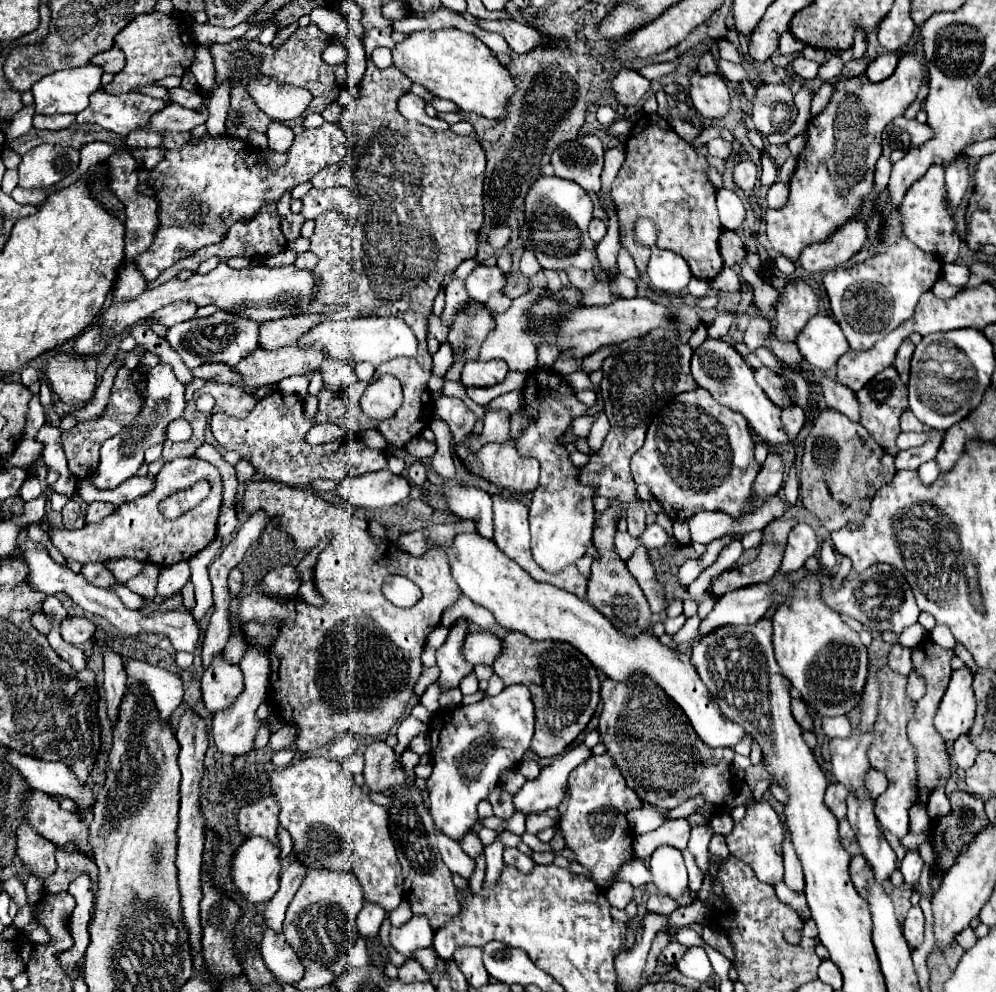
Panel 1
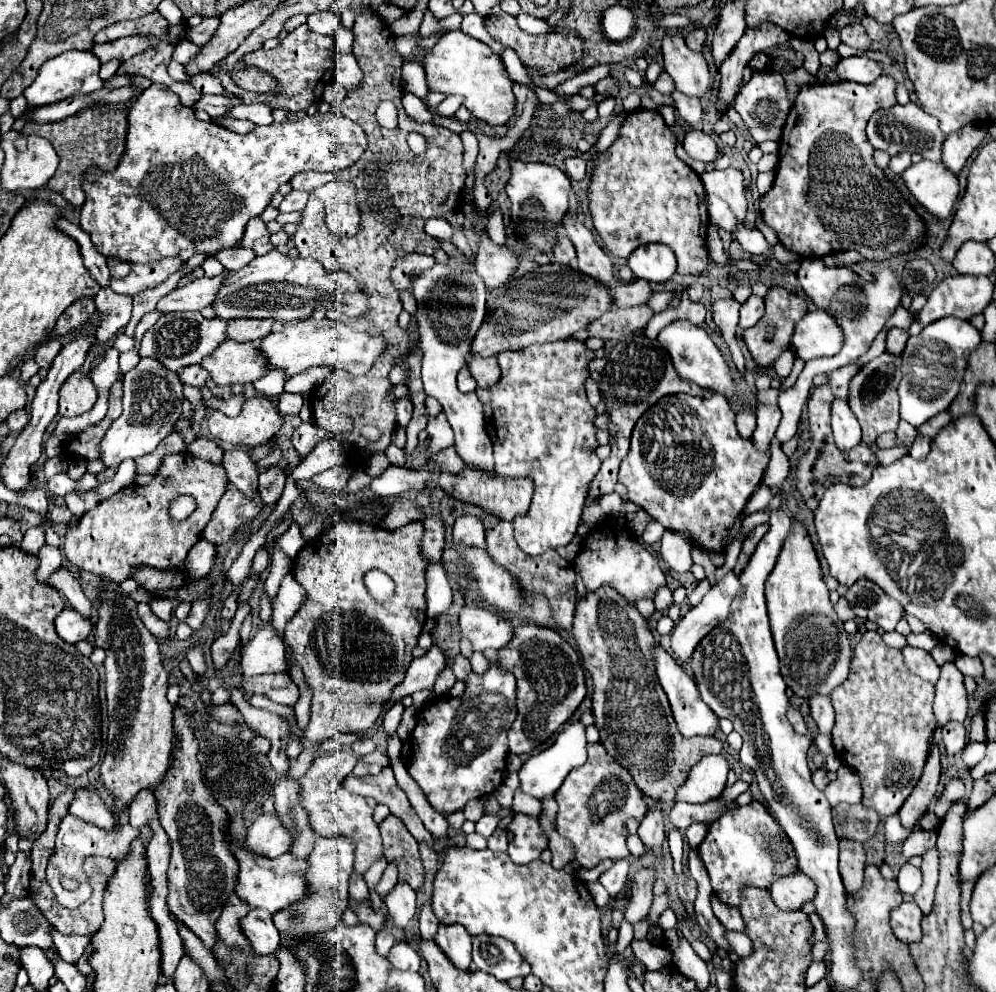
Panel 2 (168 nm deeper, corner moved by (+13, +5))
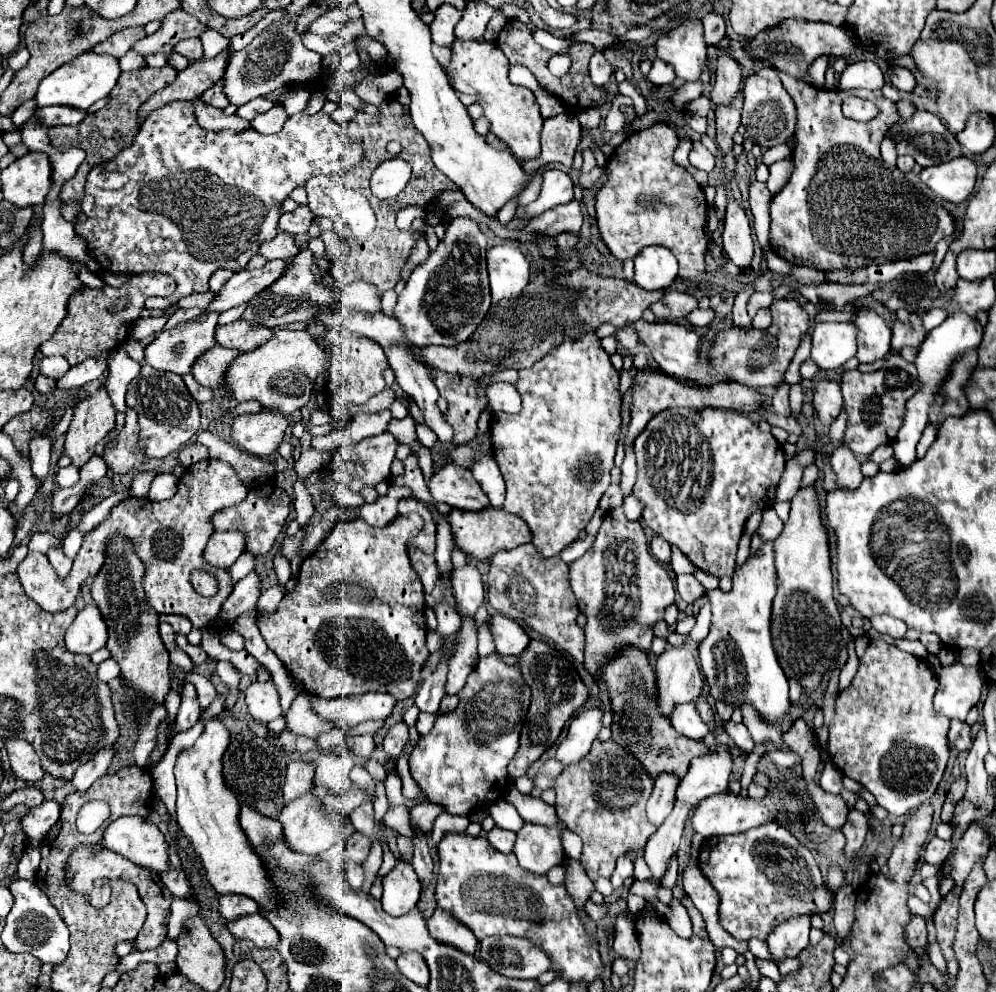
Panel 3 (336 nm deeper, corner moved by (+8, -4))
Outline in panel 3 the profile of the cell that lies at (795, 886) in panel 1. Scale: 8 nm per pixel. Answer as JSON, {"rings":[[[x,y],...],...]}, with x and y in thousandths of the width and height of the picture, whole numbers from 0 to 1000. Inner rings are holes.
{"rings":[[[799,923],[783,931],[771,944],[771,958],[777,970],[787,966],[799,966],[803,958],[811,954],[811,940],[813,940],[813,923]]]}

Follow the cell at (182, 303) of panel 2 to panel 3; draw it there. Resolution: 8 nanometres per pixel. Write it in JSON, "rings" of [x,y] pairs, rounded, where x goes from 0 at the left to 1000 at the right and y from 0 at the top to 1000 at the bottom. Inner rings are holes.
{"rings":[[[271,262],[259,272],[243,272],[237,274],[227,288],[219,294],[215,304],[207,310],[207,315],[225,315],[233,308],[245,306],[253,302],[257,296],[261,296],[265,290],[269,290],[273,284],[277,284],[287,270],[291,268],[291,262]]]}

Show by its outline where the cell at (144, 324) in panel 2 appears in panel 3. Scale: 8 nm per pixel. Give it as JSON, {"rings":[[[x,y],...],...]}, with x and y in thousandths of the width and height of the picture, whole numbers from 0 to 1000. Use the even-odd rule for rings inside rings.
{"rings":[[[191,310],[191,313],[177,313],[173,319],[171,319],[171,323],[167,325],[167,333],[171,333],[171,331],[175,331],[177,327],[181,327],[181,325],[187,325],[187,323],[193,323],[193,321],[197,321],[197,319],[201,319],[203,317],[203,313],[199,313],[199,310]]]}

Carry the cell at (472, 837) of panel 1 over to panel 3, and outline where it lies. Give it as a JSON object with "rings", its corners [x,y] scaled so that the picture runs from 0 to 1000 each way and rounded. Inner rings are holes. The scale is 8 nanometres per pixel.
{"rings":[[[400,728],[396,730],[388,744],[386,744],[386,756],[388,760],[402,760],[406,756],[406,750],[410,746],[410,732],[406,728]]]}

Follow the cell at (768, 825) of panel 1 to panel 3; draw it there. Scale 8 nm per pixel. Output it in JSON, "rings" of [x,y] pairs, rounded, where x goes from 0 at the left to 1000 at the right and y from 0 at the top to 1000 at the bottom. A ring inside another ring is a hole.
{"rings":[[[779,829],[745,841],[707,847],[701,873],[723,901],[725,935],[739,948],[769,948],[779,931],[795,923],[829,921],[835,915],[837,903],[829,895],[815,857]]]}

